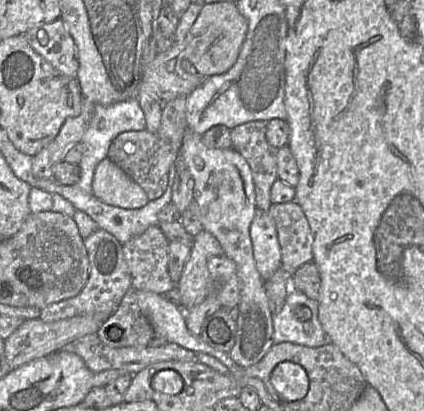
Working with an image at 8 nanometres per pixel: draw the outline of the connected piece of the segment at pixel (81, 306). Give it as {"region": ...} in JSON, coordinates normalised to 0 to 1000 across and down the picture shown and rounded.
{"region":[[[229,557],[198,582],[210,630],[210,674],[193,708],[177,723],[153,727],[94,752],[94,779],[130,783],[217,762],[269,759],[290,720],[314,701],[311,676],[292,625],[290,591],[243,557]]]}

